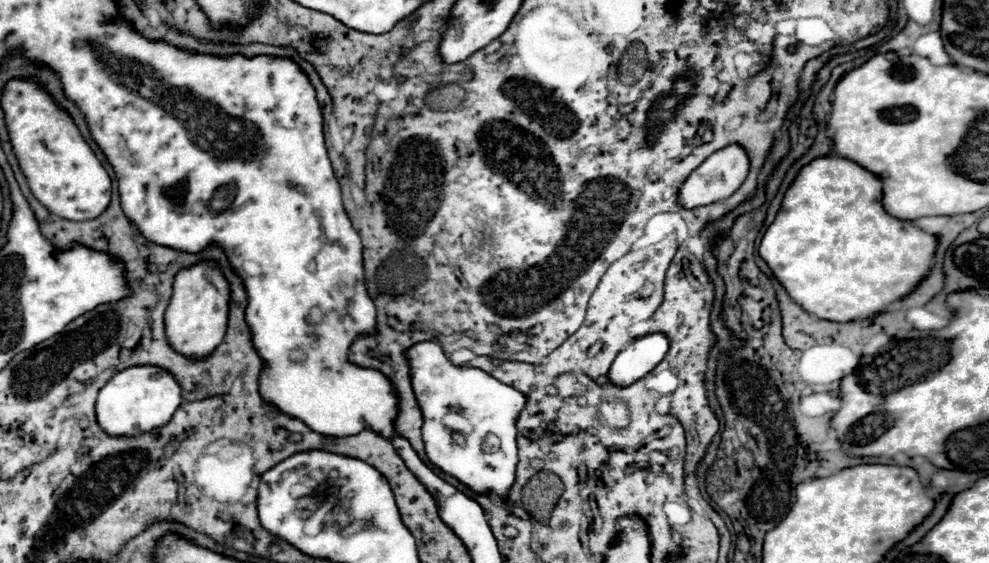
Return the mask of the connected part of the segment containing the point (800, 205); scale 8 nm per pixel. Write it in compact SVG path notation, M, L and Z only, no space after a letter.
M838 156L816 158L800 170L788 188L776 220L760 242L760 256L768 262L772 274L784 284L792 300L802 308L808 308L814 316L832 322L874 318L890 304L914 292L932 268L938 236L914 226L910 220L890 216L884 210L882 194L882 180L876 174Z

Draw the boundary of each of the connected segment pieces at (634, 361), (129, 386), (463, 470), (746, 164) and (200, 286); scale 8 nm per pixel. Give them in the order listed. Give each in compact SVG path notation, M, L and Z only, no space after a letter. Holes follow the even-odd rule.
M662 332L646 334L632 340L614 360L608 376L614 384L628 386L638 378L650 374L668 354L670 340Z
M130 366L116 372L100 390L96 400L96 418L110 436L136 436L166 424L180 404L182 388L168 370L160 366Z
M436 342L414 344L408 350L408 360L412 364L412 388L418 396L420 410L424 412L424 444L430 462L478 494L496 490L500 496L506 496L514 484L518 462L516 418L526 404L524 394L478 368L454 366ZM448 414L464 416L472 430L462 434L448 428L444 424ZM454 434L462 434L464 444L458 444Z
M728 144L726 148L714 152L702 166L698 166L682 184L680 188L680 204L684 208L696 208L702 204L714 204L720 200L730 198L746 180L750 170L750 158L748 152L740 144Z
M202 260L190 268L182 268L176 274L172 300L164 316L168 342L184 356L208 356L226 334L230 296L230 284L214 260Z

